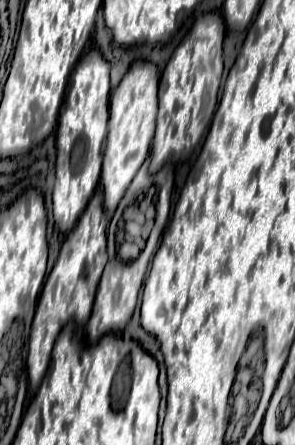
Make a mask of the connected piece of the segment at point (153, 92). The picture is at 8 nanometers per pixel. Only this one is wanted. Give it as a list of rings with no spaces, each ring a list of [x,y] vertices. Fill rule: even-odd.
[[[136,62],[122,78],[120,86],[110,98],[110,120],[108,120],[108,140],[104,150],[102,166],[102,186],[104,186],[104,208],[114,214],[118,202],[128,190],[132,178],[140,170],[142,162],[150,152],[150,142],[156,128],[158,112],[158,70],[150,62]],[[150,84],[150,92],[148,92]]]

